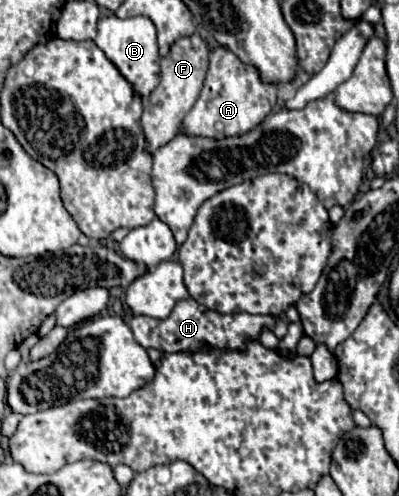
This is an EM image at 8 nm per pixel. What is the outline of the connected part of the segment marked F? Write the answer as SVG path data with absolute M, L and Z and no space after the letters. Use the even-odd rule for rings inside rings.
M192 33L184 39L176 39L176 43L172 43L170 47L170 53L162 57L160 83L144 101L144 113L142 113L142 129L146 135L146 149L150 153L154 153L160 145L168 143L180 131L184 115L192 109L192 105L200 95L200 87L208 71L208 53L210 53L208 43L200 37L200 33Z

